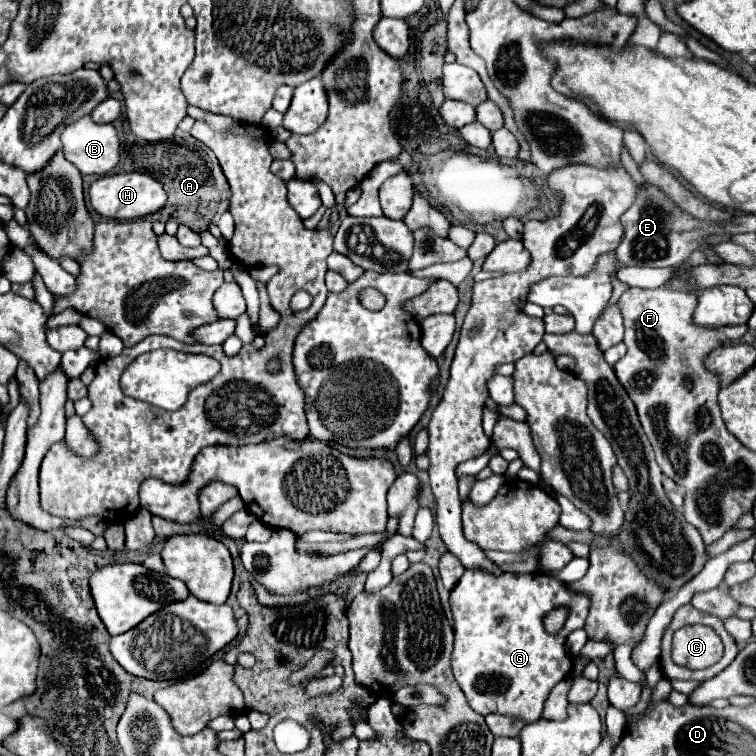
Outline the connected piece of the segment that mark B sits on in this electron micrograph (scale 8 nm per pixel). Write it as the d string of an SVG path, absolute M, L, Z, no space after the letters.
M83 116L83 120L73 122L67 126L67 130L61 134L63 142L63 154L65 158L79 168L81 174L107 174L111 172L119 162L119 136L113 124L95 124L91 116Z

